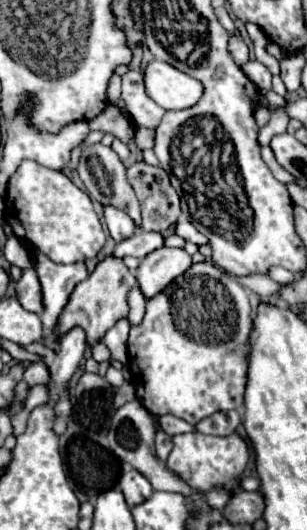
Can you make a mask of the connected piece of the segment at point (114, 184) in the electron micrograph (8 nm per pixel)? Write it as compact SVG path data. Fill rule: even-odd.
M96 143L92 147L86 147L82 151L82 157L80 157L78 175L84 181L90 197L94 197L96 201L100 201L102 205L112 205L116 209L124 209L134 219L136 229L138 231L142 229L142 225L140 225L140 203L136 199L132 187L126 181L126 167L122 165L122 161L118 159L118 155L110 147L104 147L100 143Z

